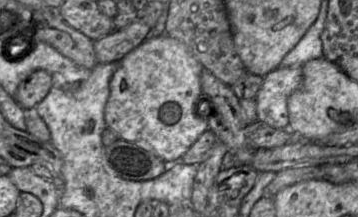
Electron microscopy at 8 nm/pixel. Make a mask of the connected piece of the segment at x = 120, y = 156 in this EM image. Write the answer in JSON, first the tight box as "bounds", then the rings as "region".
{"bounds":[105,139,166,181],"region":[[[122,139],[106,146],[105,156],[111,169],[119,177],[130,181],[151,180],[166,171],[163,160]]]}

